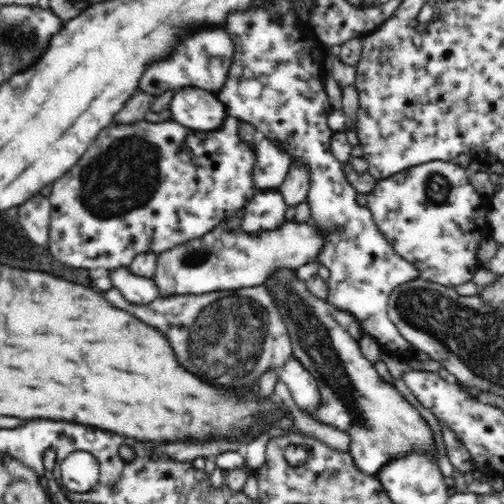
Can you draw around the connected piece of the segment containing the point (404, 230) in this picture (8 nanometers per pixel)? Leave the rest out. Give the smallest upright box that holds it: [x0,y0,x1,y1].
[366,161,490,288]

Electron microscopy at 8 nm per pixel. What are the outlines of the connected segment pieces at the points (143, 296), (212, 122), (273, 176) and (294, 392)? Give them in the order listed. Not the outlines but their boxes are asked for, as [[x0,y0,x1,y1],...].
[[109,267,160,304],[169,88,229,132],[252,137,292,190],[279,354,320,414]]

